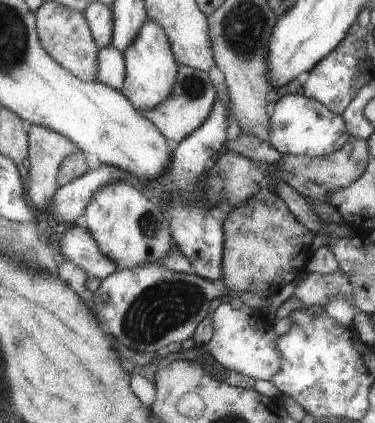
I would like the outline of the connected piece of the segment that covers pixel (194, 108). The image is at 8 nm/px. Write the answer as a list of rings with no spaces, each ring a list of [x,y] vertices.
[[[178,66],[177,82],[174,83],[170,98],[164,99],[158,106],[143,112],[142,115],[155,124],[170,144],[178,144],[206,121],[216,99],[217,91],[207,72]]]

